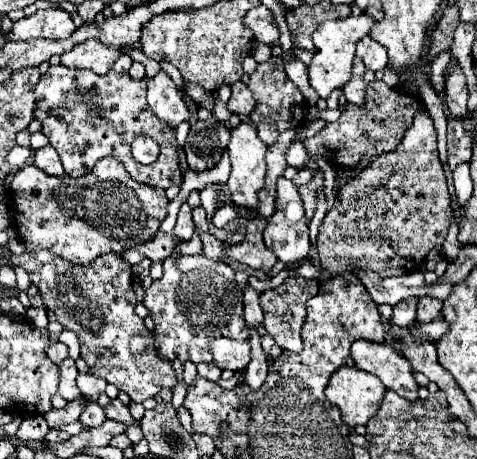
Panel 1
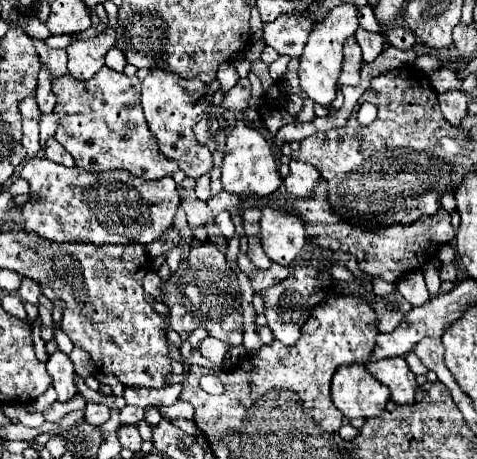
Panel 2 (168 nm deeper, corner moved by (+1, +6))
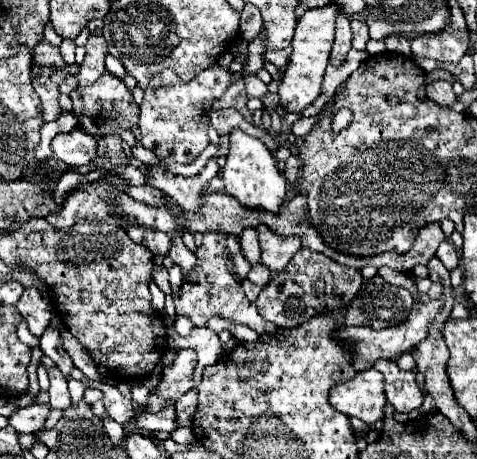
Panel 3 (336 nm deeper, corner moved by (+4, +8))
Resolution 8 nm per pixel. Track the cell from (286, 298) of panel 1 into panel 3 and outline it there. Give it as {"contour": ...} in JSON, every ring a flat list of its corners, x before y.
{"contour":[[300,248,288,266,274,274,272,280,262,288,256,304,258,312,262,312,262,318,278,324,278,328,298,328,320,312,348,306,360,292,362,284,363,277,359,269,342,266,320,252]]}

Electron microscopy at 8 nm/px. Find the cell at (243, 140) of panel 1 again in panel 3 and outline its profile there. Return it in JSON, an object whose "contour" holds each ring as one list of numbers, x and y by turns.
{"contour":[[236,128,234,132,230,132,230,148,226,154,226,166,222,170,222,180,226,194,234,196,246,208,264,208,278,214,278,208,282,206,286,196,286,178,278,172,274,154,262,140,252,138]]}

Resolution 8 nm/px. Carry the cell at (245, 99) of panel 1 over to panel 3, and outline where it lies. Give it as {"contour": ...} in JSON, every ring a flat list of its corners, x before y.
{"contour":[[240,78,238,82,230,84,228,90,214,102,216,108,236,108,248,122,252,122,252,112,246,108,246,88,244,88,244,80]]}

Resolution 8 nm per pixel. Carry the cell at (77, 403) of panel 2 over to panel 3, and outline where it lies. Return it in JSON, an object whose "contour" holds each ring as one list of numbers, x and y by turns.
{"contour":[[34,402,34,404,26,406,26,408,16,410,10,416,10,424,16,428,16,432,36,432,36,430,42,430,50,410,52,408,48,404]]}

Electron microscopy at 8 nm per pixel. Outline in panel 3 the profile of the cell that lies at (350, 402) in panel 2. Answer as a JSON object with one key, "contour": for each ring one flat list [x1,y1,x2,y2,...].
{"contour":[[368,368,358,372,348,382,338,382,330,390,330,404,346,414,374,424,382,420,382,410,386,404,382,372]]}

